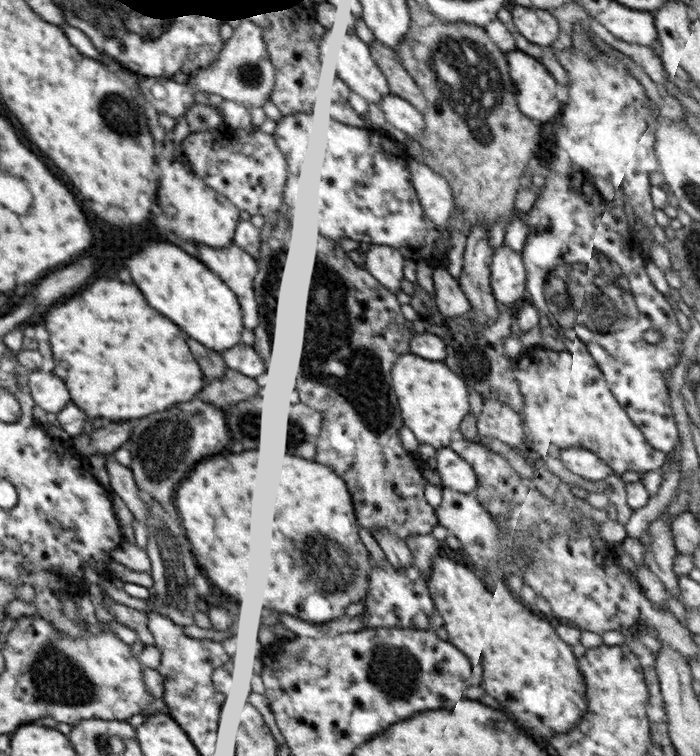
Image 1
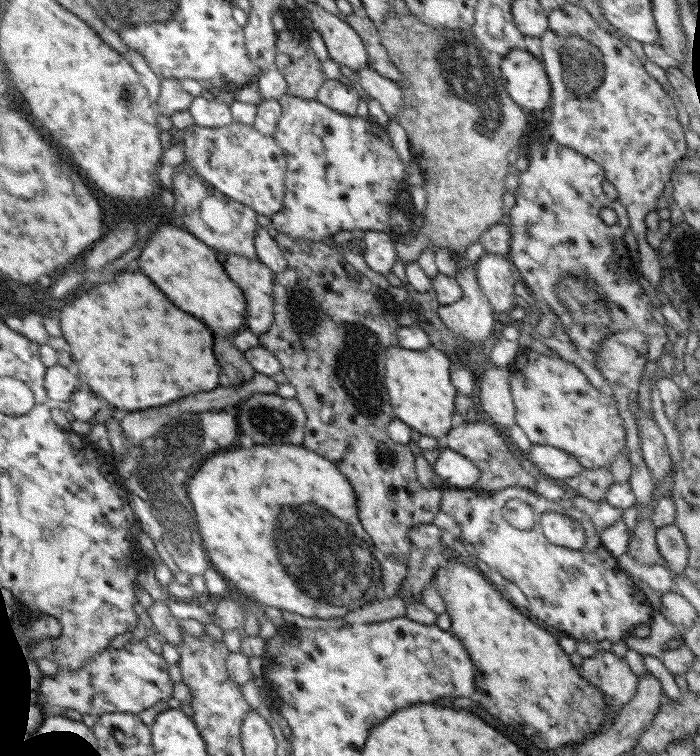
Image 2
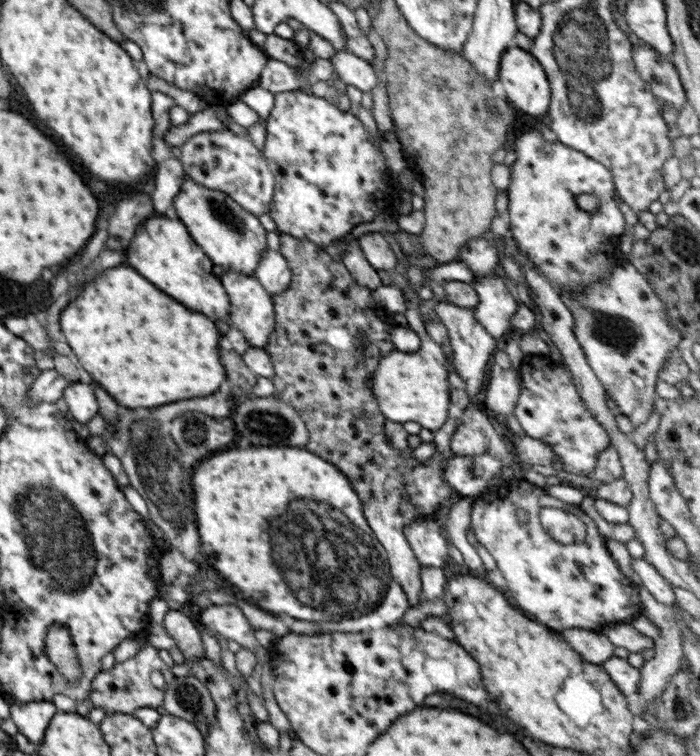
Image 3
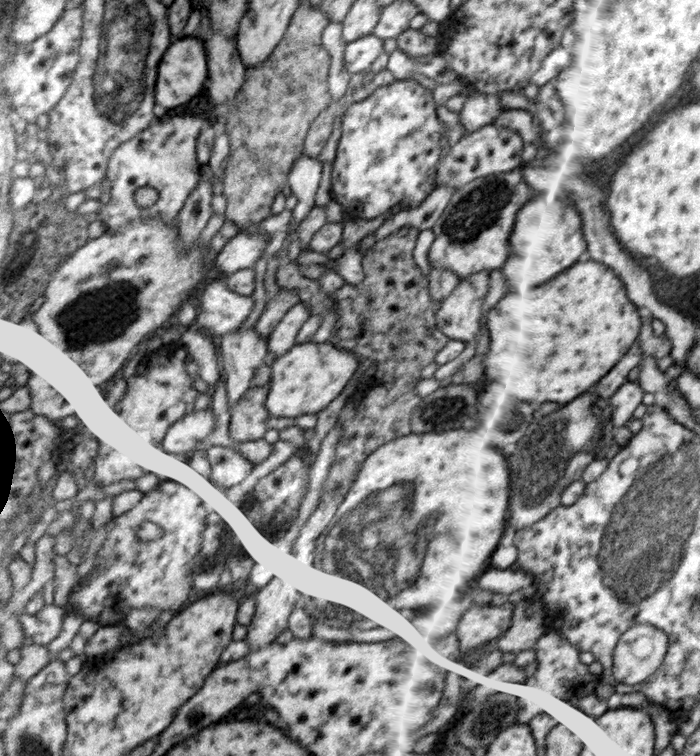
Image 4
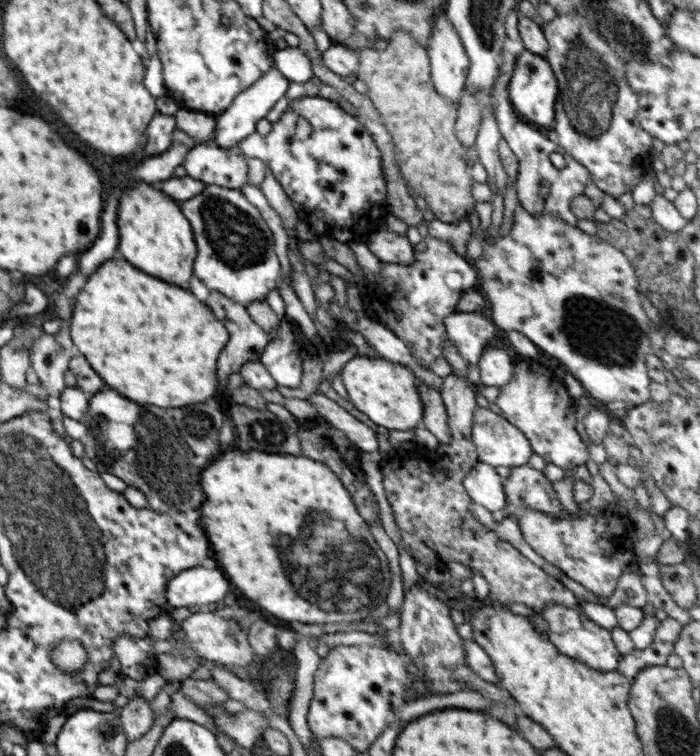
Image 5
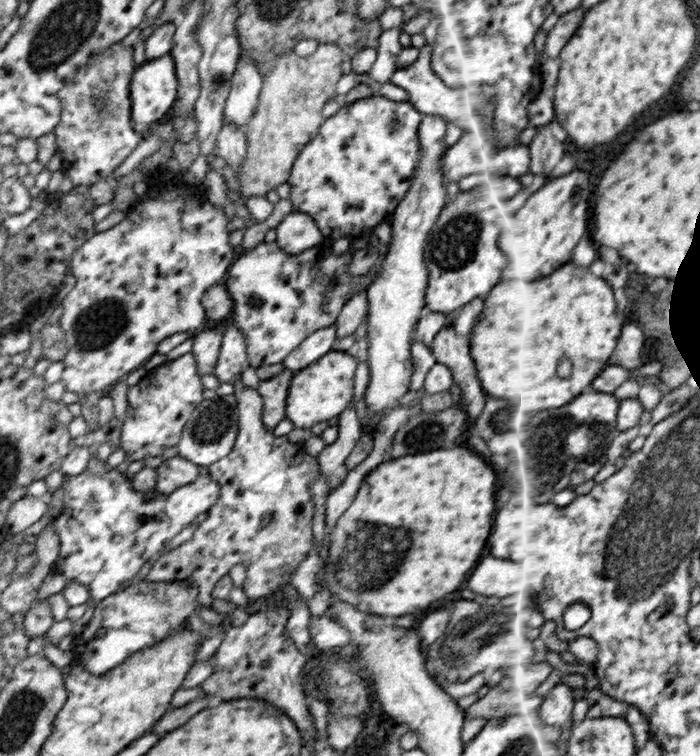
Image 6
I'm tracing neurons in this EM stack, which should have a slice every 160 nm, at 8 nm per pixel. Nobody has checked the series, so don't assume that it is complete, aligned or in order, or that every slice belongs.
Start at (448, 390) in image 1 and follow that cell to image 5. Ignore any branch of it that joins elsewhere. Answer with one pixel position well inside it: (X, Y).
(386, 393)

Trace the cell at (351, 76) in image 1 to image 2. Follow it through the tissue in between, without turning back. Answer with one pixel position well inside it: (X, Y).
(344, 45)

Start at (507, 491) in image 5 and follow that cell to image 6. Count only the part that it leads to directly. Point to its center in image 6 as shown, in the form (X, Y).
(176, 473)

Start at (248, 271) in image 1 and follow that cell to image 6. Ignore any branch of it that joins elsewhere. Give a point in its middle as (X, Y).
(450, 347)

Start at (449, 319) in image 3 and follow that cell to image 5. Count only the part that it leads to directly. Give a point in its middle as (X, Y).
(433, 513)

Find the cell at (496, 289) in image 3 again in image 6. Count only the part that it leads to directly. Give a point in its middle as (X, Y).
(231, 364)

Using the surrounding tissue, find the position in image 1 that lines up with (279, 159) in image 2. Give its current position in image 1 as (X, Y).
(267, 166)

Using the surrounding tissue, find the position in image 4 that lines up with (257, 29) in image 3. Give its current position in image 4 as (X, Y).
(450, 14)

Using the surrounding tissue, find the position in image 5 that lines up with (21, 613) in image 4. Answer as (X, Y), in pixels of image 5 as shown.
(676, 612)

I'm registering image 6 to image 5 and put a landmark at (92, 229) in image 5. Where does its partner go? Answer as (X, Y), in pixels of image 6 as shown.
(608, 234)

